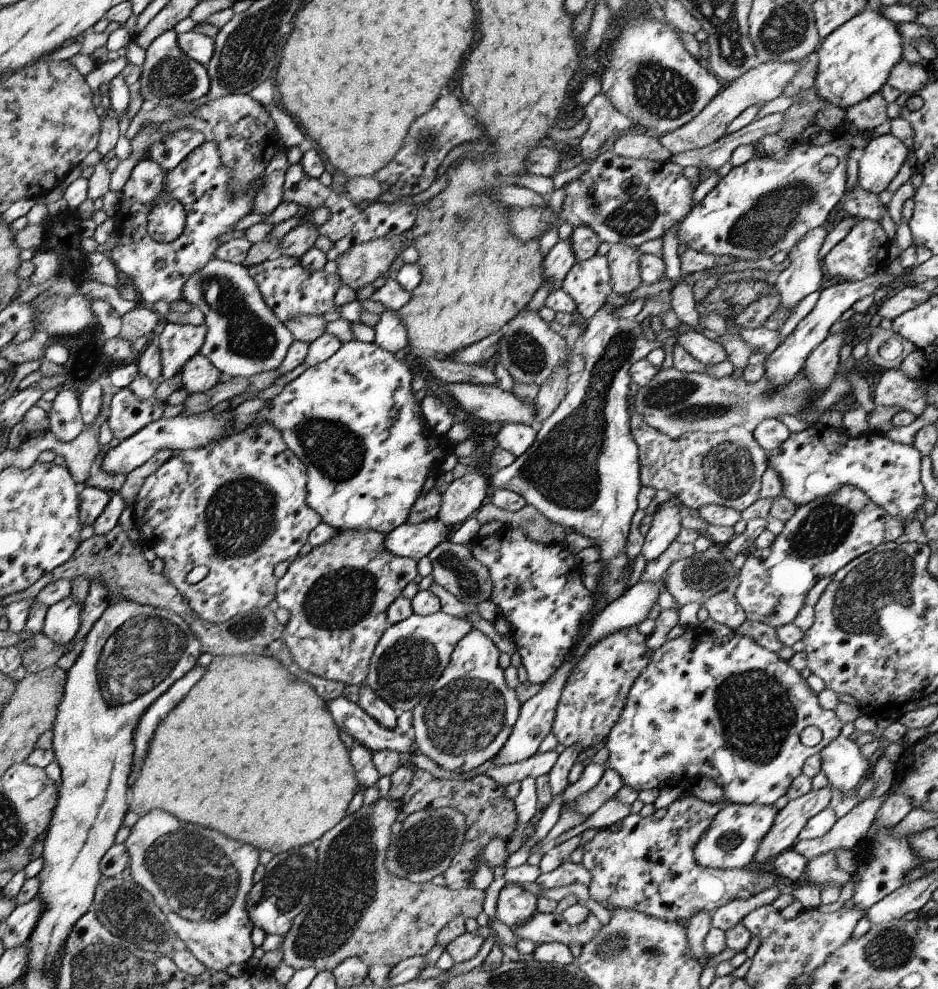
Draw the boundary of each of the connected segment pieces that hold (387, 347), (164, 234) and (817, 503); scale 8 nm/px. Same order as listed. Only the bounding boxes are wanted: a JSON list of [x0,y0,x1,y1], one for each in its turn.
[[373,311,408,355],[147,193,187,243],[736,485,904,628]]

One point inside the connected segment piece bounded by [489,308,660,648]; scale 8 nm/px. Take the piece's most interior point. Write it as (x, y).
(582, 472)

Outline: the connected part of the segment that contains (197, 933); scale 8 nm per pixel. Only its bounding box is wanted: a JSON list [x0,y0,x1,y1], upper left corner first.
[123,809,260,971]

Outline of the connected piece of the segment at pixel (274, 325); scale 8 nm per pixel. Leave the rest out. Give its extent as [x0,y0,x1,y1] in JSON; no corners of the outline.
[183,258,295,377]

